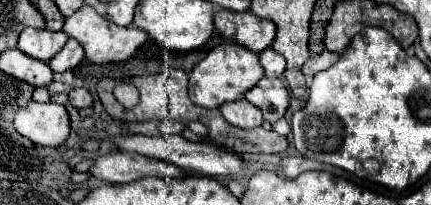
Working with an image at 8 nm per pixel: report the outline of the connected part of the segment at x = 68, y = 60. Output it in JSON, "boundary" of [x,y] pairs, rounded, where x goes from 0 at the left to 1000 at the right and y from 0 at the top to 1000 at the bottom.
{"boundary":[[[160,185],[146,244],[114,293],[114,322],[123,351],[151,351],[160,332],[174,332],[193,283],[197,283],[193,224],[183,224],[183,205],[174,205],[169,185]]]}

